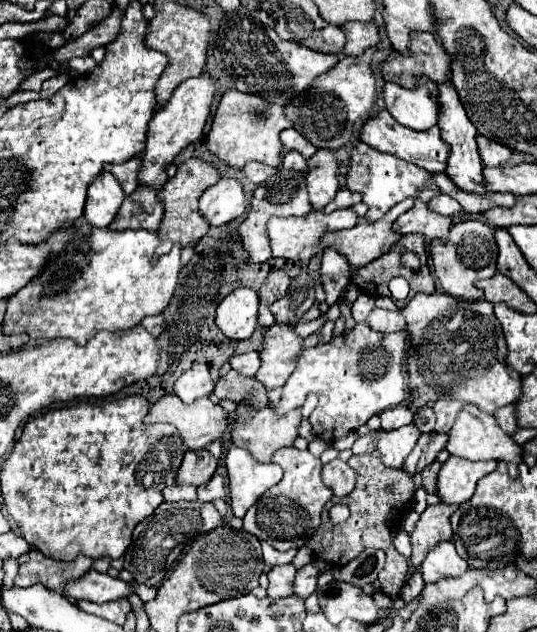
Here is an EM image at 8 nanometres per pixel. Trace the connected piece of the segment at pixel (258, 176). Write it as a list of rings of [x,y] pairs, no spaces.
[[[248,163],[248,165],[242,167],[242,171],[244,171],[244,175],[246,175],[252,183],[256,183],[256,185],[266,183],[266,181],[274,175],[274,169],[268,167],[268,165],[262,165],[262,163]]]

